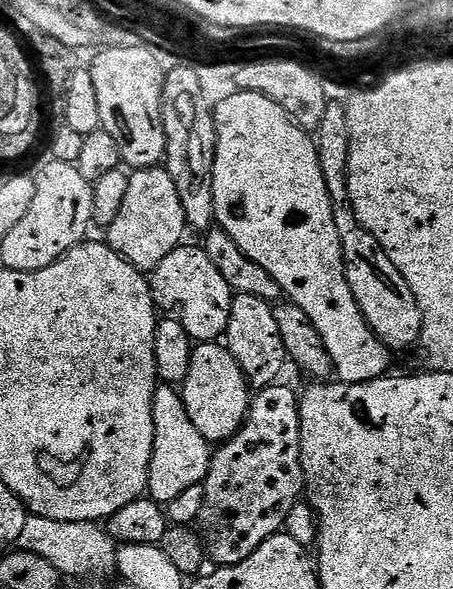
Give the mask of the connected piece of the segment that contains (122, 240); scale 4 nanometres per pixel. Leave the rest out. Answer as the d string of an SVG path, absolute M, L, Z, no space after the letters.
M164 166L143 167L134 170L127 185L127 198L119 208L119 217L107 228L109 248L119 253L142 273L152 273L175 248L182 246L181 239L187 232L183 201L179 201L179 189L171 181Z

